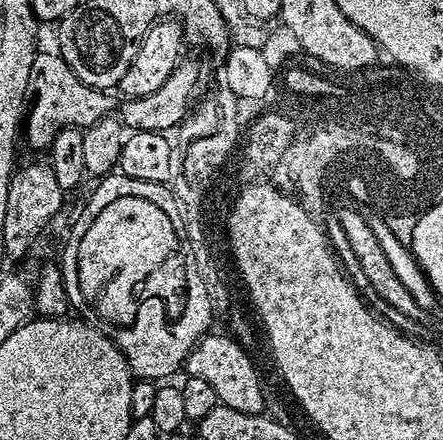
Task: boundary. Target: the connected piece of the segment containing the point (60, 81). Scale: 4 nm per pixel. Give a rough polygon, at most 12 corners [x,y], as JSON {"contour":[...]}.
{"contour":[[62,55],[33,61],[25,135],[46,150],[66,127],[108,116],[104,90]]}

